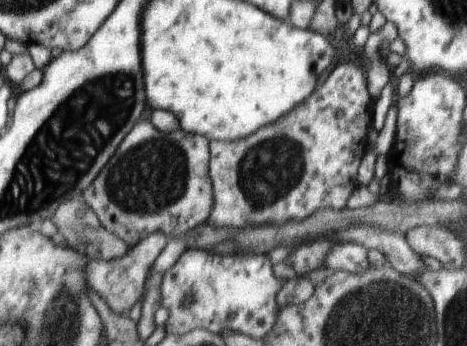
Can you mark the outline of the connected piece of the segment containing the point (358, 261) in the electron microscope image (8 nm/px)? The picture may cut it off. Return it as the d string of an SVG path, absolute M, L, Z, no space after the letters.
M342 243L334 246L326 258L324 264L329 271L350 272L350 274L362 274L369 268L367 251L364 246L354 243Z

